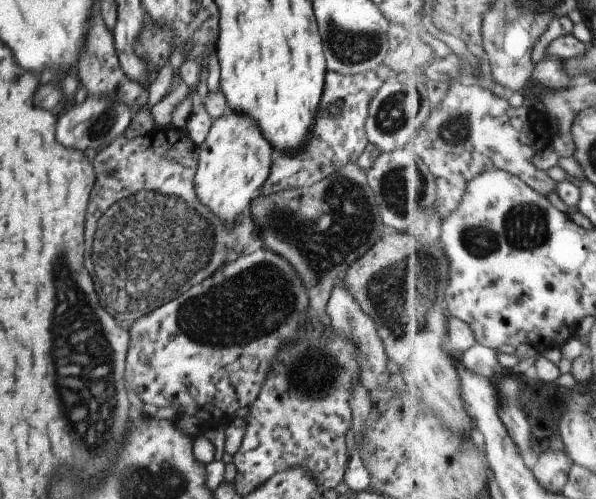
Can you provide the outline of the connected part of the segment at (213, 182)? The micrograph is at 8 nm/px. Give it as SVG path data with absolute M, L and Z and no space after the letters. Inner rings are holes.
M230 109L227 114L212 121L205 141L198 145L198 163L194 178L195 192L202 205L212 210L226 225L233 226L236 220L248 212L251 202L259 195L259 187L268 179L272 165L273 145L261 134L261 129L252 117Z

